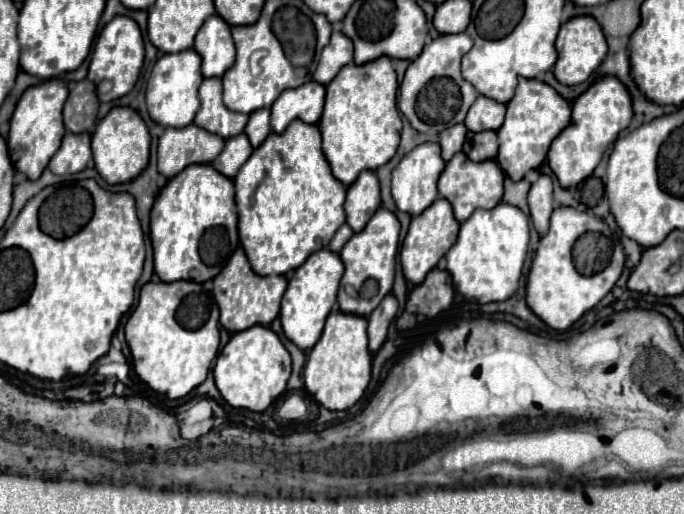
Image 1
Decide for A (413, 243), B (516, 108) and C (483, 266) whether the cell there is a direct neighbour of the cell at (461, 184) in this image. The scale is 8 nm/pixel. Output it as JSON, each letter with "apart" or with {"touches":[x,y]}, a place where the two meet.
{"A":{"touches":[452,208]},"B":{"touches":[500,167]},"C":{"touches":[481,208]}}

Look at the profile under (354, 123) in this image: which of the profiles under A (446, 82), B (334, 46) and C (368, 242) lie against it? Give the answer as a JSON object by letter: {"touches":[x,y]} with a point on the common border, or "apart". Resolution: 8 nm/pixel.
{"A":{"touches":[397,100]},"B":{"touches":[338,72]},"C":"apart"}

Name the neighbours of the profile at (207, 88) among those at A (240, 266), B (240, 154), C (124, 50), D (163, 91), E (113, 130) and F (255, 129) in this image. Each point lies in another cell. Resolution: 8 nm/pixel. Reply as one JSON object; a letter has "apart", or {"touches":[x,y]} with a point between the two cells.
{"A":"apart","B":{"touches":[234,135]},"C":"apart","D":{"touches":[198,99]},"E":"apart","F":{"touches":[246,123]}}

